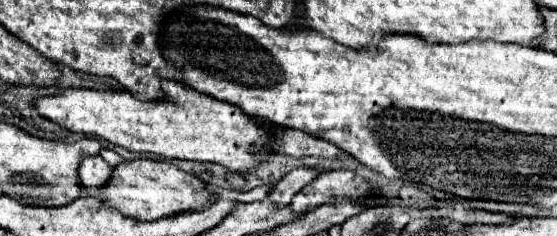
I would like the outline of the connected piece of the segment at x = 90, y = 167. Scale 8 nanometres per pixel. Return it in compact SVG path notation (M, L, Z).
M86 157L84 165L80 165L82 185L90 191L92 197L100 197L98 189L104 187L112 177L112 167L102 157Z

